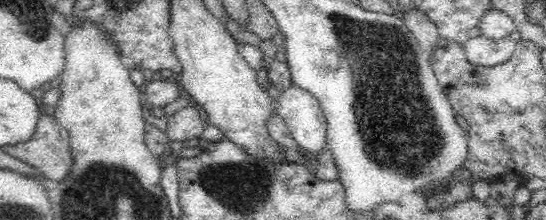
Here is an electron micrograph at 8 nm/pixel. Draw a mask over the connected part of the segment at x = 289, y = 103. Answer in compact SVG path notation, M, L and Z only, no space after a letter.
M291 86L289 90L280 94L278 106L275 111L286 122L294 142L310 157L316 159L326 147L326 131L328 126L323 116L323 111L319 108L319 101L311 93Z

